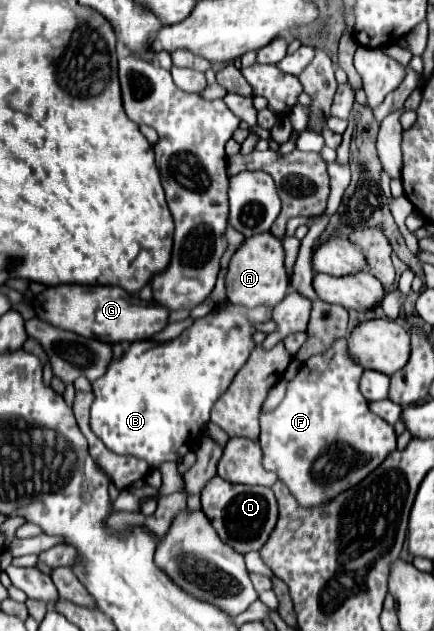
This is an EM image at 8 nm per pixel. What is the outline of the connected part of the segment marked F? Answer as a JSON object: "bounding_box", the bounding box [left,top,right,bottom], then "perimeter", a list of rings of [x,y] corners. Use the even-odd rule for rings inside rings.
{"bounding_box":[259,339,397,509],"perimeter":[[[339,339],[327,353],[315,355],[305,361],[297,377],[289,381],[285,399],[273,411],[261,415],[259,445],[263,451],[263,467],[267,471],[273,471],[279,481],[287,485],[301,507],[311,509],[325,505],[335,495],[363,481],[367,473],[375,471],[383,463],[383,459],[391,451],[395,451],[397,437],[393,427],[367,409],[367,401],[359,391],[361,373],[363,367],[351,361],[347,353],[347,339]]]}

